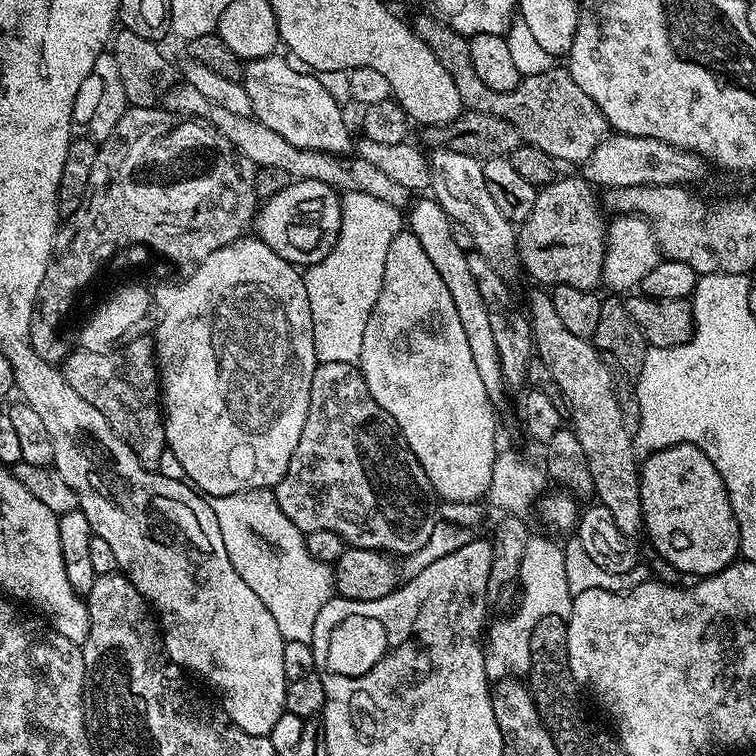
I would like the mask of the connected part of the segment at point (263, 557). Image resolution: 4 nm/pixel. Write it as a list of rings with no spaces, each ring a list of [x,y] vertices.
[[[255,488],[249,492],[218,496],[215,497],[214,507],[216,509],[216,519],[218,520],[218,530],[222,530],[222,542],[226,542],[226,554],[230,554],[230,562],[234,566],[234,570],[238,570],[238,578],[242,578],[242,582],[246,582],[246,586],[250,586],[250,590],[254,590],[254,594],[258,594],[258,598],[262,598],[266,610],[270,610],[270,614],[274,614],[274,623],[278,625],[278,630],[284,640],[311,644],[312,635],[314,634],[314,618],[318,618],[318,610],[322,610],[322,606],[326,606],[326,602],[332,599],[334,595],[333,569],[329,565],[318,562],[318,558],[314,558],[314,554],[310,554],[310,550],[306,548],[306,542],[304,541],[305,533],[300,532],[298,526],[290,522],[290,519],[283,514],[281,507],[278,506],[273,489]]]

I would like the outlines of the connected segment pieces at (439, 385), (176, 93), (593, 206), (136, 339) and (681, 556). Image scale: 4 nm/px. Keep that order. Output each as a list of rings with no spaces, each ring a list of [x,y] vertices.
[[[403,235],[390,242],[390,250],[386,250],[386,274],[382,274],[382,290],[378,290],[378,302],[374,302],[374,310],[370,310],[370,319],[366,321],[366,334],[362,334],[362,354],[360,355],[359,369],[365,376],[370,394],[374,402],[378,402],[383,410],[393,418],[397,424],[408,448],[418,458],[426,477],[432,483],[435,495],[444,502],[476,502],[488,492],[491,486],[491,470],[498,451],[496,444],[496,412],[497,409],[490,402],[486,389],[482,386],[482,378],[478,378],[478,366],[474,366],[474,357],[470,355],[470,346],[466,343],[466,329],[458,318],[458,310],[454,306],[454,298],[450,298],[450,290],[446,290],[446,282],[442,282],[438,270],[430,266],[430,258],[426,258],[426,250],[415,238],[404,240]]]
[[[180,82],[175,88],[169,88],[162,97],[162,108],[173,117],[195,118],[197,121],[211,126],[215,135],[229,143],[232,149],[235,149],[243,159],[256,165],[257,169],[277,168],[278,171],[285,172],[288,178],[322,182],[341,193],[371,194],[374,198],[382,198],[382,202],[390,202],[390,206],[401,210],[409,207],[410,190],[399,182],[393,182],[386,174],[382,174],[382,170],[378,170],[378,166],[370,166],[370,162],[359,158],[348,160],[352,158],[344,154],[315,152],[314,150],[302,150],[298,146],[290,146],[290,142],[286,142],[286,138],[282,138],[282,134],[270,130],[270,126],[266,126],[255,116],[229,114],[224,107],[214,106],[214,102],[210,102],[210,98],[202,98],[202,94],[198,94],[198,90],[194,90],[194,86]]]
[[[583,175],[567,176],[537,191],[534,210],[516,234],[516,255],[519,267],[540,283],[537,285],[561,284],[590,292],[599,289],[604,279],[605,213],[597,189]]]
[[[136,334],[127,341],[125,348],[117,352],[72,352],[68,361],[62,364],[62,371],[66,382],[74,386],[77,394],[82,394],[94,410],[102,413],[102,418],[110,422],[114,434],[134,450],[138,462],[142,462],[144,468],[159,469],[162,462],[162,454],[168,447],[168,439],[164,433],[164,413],[162,411],[162,389],[160,386],[160,373],[154,355],[154,340],[151,335],[141,336]]]
[[[675,444],[651,453],[639,465],[641,514],[643,531],[648,532],[656,552],[680,572],[689,572],[692,578],[712,576],[737,559],[740,550],[740,531],[730,506],[730,494],[722,482],[722,474],[714,470],[714,462],[693,444]]]

